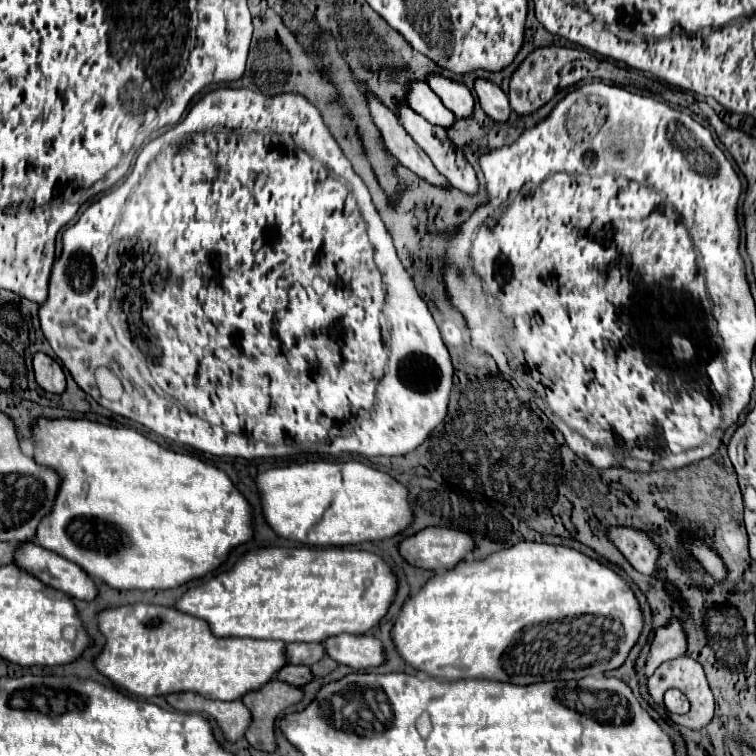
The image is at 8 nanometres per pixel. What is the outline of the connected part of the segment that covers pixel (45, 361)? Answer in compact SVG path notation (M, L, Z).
M46 353L34 355L34 375L36 375L36 383L50 393L62 393L66 389L62 367Z

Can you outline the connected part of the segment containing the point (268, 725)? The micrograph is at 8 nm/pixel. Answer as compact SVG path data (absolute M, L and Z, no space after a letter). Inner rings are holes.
M278 679L268 681L264 687L250 691L242 703L252 713L252 723L246 729L246 741L258 751L274 751L274 719L290 705L302 699L302 689L296 689Z

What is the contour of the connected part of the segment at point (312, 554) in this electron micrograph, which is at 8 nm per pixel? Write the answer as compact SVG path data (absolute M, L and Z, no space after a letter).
M264 547L240 555L232 569L186 589L174 609L206 621L216 637L316 643L340 633L368 631L386 615L394 593L396 577L374 553L342 547Z

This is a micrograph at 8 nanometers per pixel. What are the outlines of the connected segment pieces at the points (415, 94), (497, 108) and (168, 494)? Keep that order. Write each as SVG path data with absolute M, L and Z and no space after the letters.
M420 79L408 81L408 89L406 89L404 99L418 115L428 119L430 123L436 123L440 127L448 127L448 123L452 123L452 119L454 119L454 113L448 111L444 107L442 99Z
M476 77L474 79L474 91L478 95L480 107L484 109L484 113L490 119L494 119L494 121L508 119L508 115L510 115L510 103L508 103L506 93L498 85L494 85L488 79Z
M34 419L30 423L30 439L34 445L34 461L38 465L50 467L52 471L56 471L56 475L60 477L60 487L54 499L54 507L50 509L50 513L40 521L38 529L36 529L36 537L34 541L48 549L54 551L58 555L62 555L64 559L76 563L78 567L82 567L88 575L92 575L94 579L100 579L104 583L108 583L114 589L142 589L142 591L150 591L150 589L172 589L178 587L186 581L198 579L204 573L216 569L218 565L224 563L224 559L228 557L228 551L244 541L248 541L252 537L252 527L250 527L250 507L246 503L246 499L242 497L242 493L232 485L232 481L228 479L228 475L210 463L194 457L194 455L186 455L186 453L176 453L170 451L162 445L158 445L156 441L140 435L134 429L124 429L124 427L108 427L96 421L88 421L88 419Z

